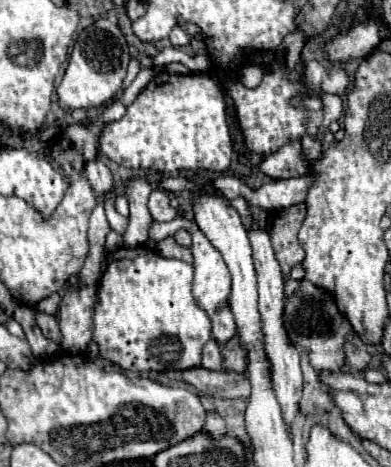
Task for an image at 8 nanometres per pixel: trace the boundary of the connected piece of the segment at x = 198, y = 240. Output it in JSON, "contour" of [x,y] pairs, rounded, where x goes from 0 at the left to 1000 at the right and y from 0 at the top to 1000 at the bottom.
{"contour":[[[471,469],[476,495],[491,503],[491,546],[496,546],[496,636],[501,649],[542,675],[588,636],[588,580],[568,559],[568,542],[527,512],[527,503],[501,486],[501,473]]]}

